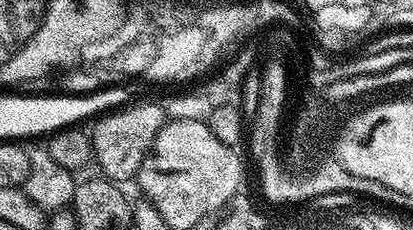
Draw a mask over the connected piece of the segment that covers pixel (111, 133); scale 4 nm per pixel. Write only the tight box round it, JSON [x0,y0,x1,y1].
[89,102,169,182]

